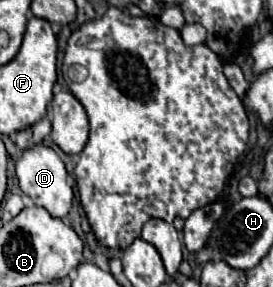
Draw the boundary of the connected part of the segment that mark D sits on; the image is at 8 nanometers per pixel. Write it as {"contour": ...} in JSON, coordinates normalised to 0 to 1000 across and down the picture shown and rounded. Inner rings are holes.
{"contour":[[[121,509],[92,523],[62,564],[62,620],[77,662],[150,725],[165,725],[194,760],[238,760],[260,732],[267,704],[267,655],[245,634],[245,592],[223,551],[201,537],[194,516],[179,509]]]}

